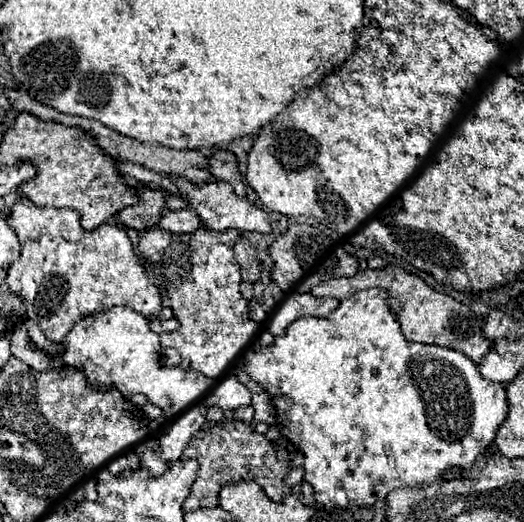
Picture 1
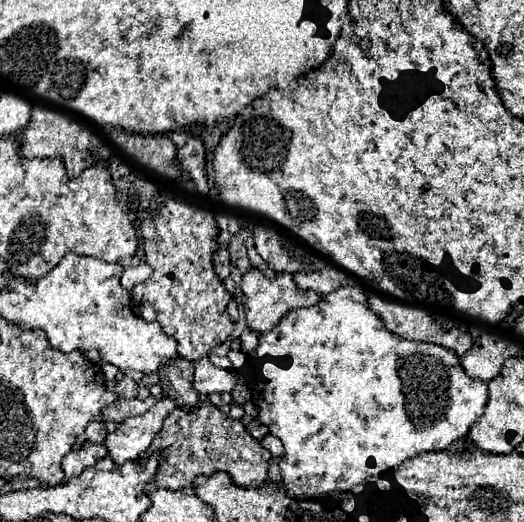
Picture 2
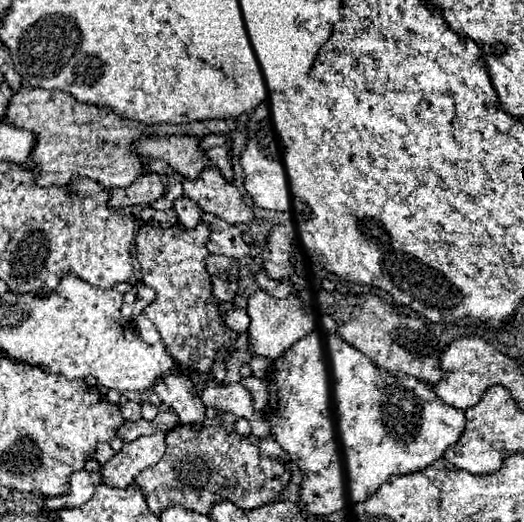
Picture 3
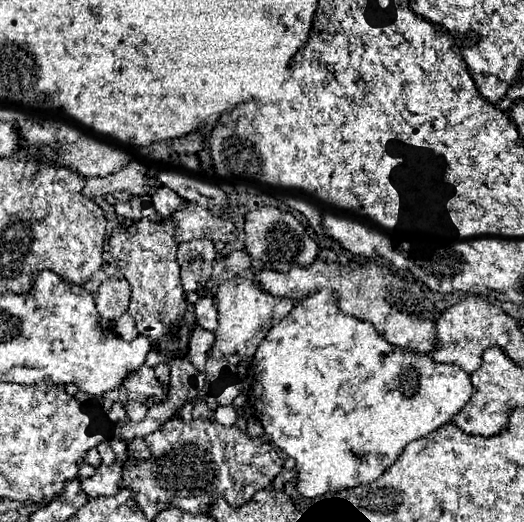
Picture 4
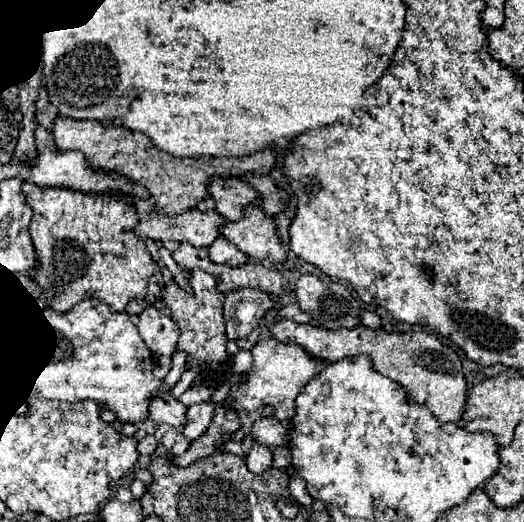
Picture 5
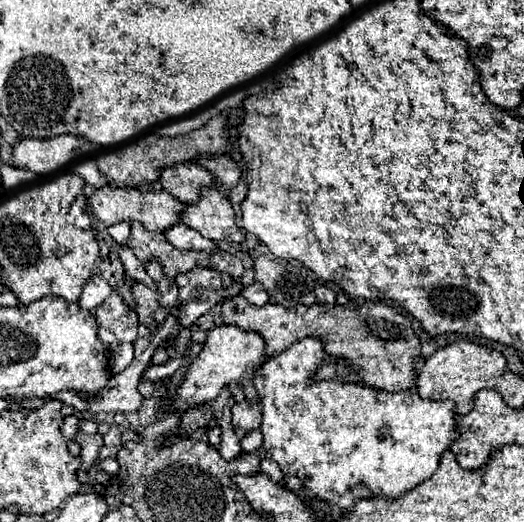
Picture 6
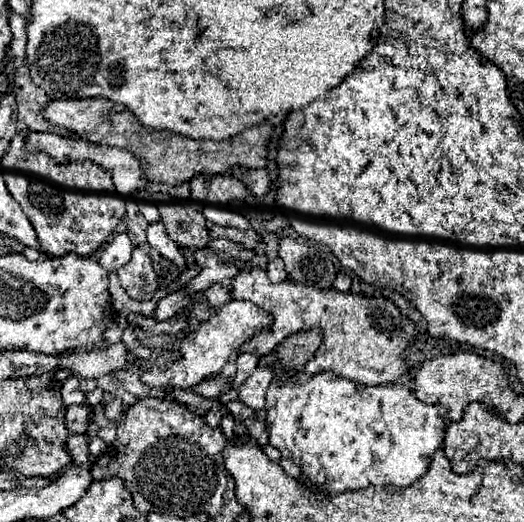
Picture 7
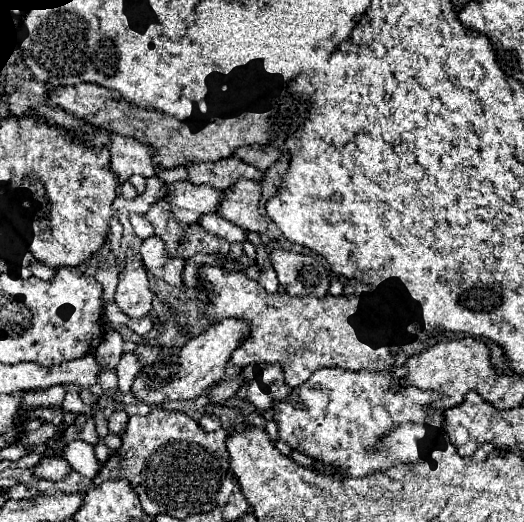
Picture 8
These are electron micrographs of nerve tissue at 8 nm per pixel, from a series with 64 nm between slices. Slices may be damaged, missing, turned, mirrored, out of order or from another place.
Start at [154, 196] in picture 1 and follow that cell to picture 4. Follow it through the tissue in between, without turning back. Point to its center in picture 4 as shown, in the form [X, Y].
[135, 179]

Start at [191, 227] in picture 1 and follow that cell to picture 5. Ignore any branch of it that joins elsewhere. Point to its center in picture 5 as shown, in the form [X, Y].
[224, 251]

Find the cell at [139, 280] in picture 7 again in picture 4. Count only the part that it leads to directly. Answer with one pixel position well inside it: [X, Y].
[112, 298]

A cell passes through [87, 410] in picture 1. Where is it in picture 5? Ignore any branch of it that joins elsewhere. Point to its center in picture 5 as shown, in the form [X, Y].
[59, 462]

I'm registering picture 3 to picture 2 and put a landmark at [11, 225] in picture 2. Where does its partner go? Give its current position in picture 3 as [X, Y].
[10, 252]

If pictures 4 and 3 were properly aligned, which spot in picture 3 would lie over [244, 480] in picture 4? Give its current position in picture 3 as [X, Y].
[254, 488]

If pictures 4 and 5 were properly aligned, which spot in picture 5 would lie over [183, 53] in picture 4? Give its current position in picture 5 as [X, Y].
[257, 77]

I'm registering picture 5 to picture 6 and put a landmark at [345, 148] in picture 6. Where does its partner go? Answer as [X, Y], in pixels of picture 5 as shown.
[403, 181]

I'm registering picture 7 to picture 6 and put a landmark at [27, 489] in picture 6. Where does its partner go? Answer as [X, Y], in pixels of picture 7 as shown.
[23, 455]

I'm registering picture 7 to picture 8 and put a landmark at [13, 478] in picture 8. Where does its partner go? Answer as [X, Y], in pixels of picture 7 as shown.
[5, 468]

